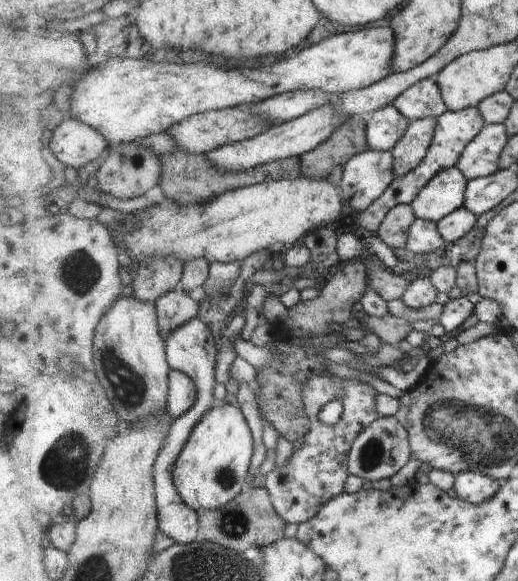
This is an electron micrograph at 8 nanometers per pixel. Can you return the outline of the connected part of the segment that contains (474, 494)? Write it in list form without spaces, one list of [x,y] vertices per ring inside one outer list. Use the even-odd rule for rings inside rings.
[[[464,471],[455,477],[455,490],[459,497],[476,505],[487,504],[502,489],[502,483],[492,476]]]

